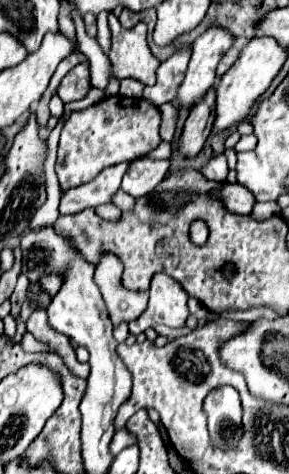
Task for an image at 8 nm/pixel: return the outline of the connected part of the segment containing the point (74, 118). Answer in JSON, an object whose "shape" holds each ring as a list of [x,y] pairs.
{"shape":[[[123,95],[105,97],[87,109],[73,111],[63,127],[55,164],[61,190],[89,183],[105,167],[121,161],[133,161],[153,151],[161,141],[159,123],[161,115],[155,105],[145,99]]]}

